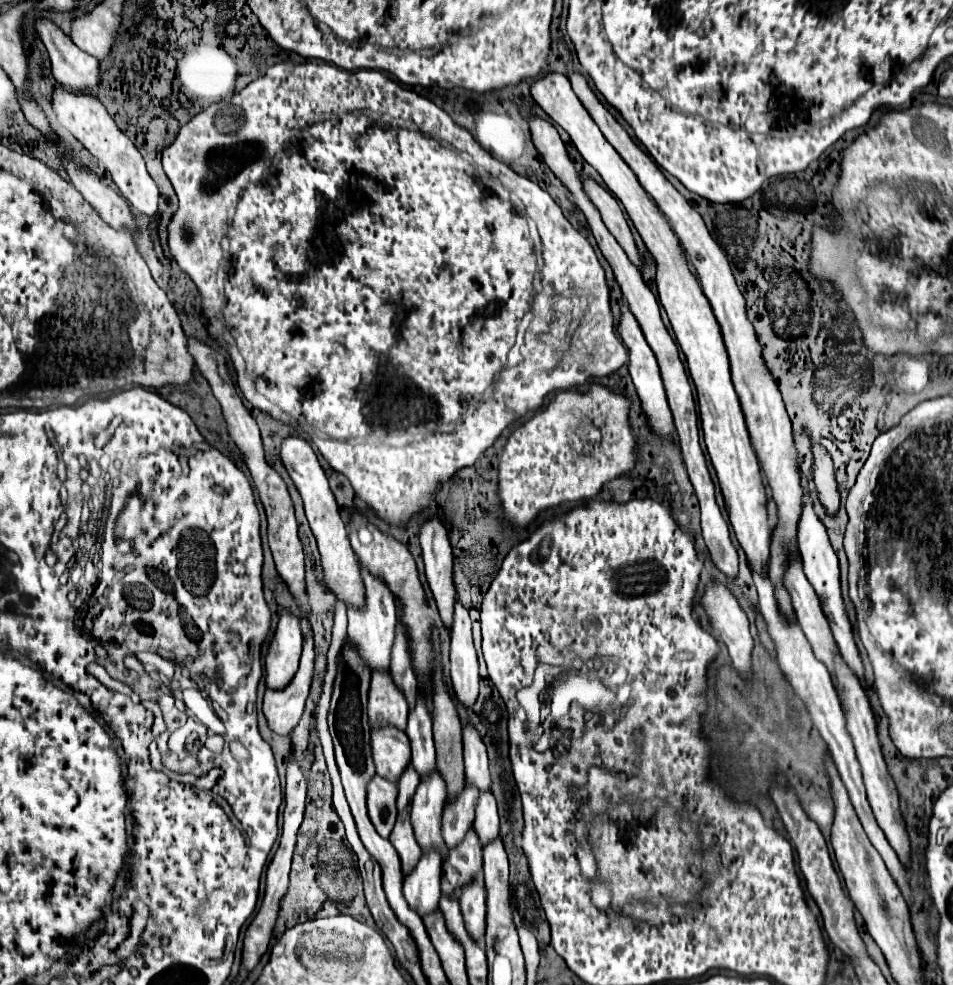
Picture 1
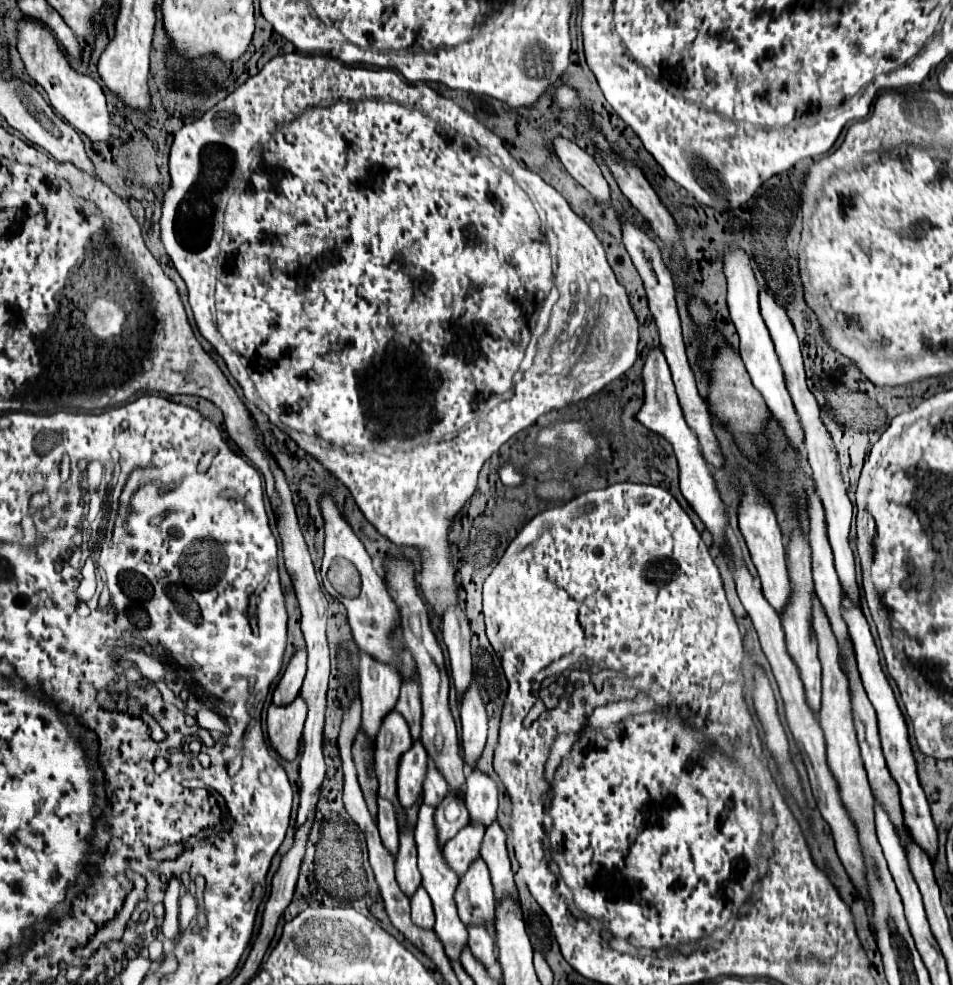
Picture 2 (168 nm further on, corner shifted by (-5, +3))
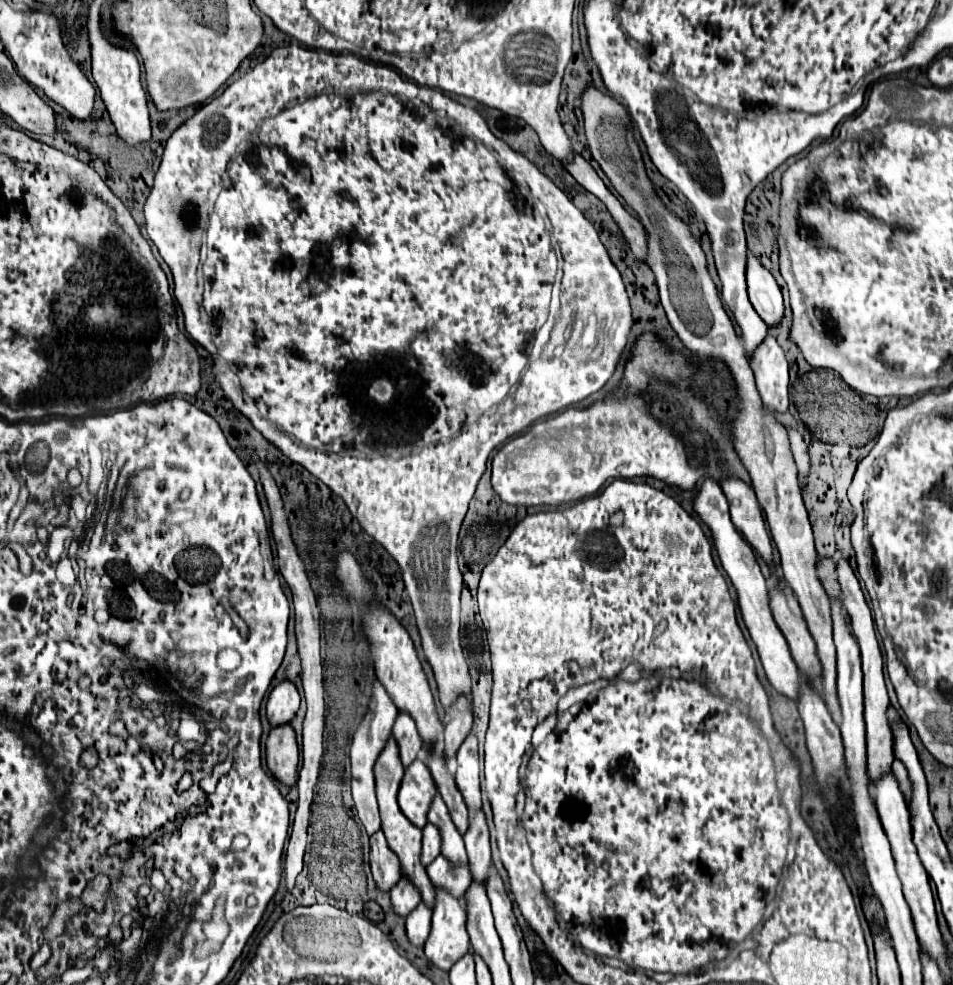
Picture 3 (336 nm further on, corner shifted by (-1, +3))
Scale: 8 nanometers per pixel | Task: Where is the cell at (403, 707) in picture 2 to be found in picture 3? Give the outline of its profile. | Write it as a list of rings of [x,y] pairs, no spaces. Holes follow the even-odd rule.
[[[399,713],[395,727],[393,727],[393,739],[397,741],[397,747],[399,747],[399,759],[401,759],[403,767],[407,769],[409,763],[413,763],[419,757],[417,739],[421,739],[417,733],[415,721],[407,713]]]

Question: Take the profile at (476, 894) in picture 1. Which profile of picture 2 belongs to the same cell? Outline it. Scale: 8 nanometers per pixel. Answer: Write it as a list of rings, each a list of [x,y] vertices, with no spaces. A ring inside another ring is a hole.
[[[481,923],[481,925],[467,925],[469,931],[469,949],[477,959],[485,965],[491,967],[495,963],[495,941],[491,931]]]

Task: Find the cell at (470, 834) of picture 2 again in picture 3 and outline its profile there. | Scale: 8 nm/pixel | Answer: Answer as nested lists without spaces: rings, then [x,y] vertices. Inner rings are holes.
[[[437,857],[431,865],[427,865],[427,875],[435,887],[445,887],[453,897],[461,899],[471,883],[469,867],[453,867],[445,857]]]

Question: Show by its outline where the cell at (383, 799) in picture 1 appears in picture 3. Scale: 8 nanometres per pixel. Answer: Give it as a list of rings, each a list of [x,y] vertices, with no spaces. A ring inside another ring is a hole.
[[[377,831],[377,835],[371,835],[371,873],[373,873],[375,885],[385,893],[389,893],[397,885],[397,879],[401,879],[399,859],[389,849],[383,831]]]

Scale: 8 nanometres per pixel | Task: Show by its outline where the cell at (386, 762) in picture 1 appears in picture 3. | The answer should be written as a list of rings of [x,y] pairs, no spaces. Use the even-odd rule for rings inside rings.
[[[417,759],[409,767],[409,771],[405,771],[405,777],[399,789],[399,807],[405,813],[405,817],[419,829],[423,829],[427,823],[429,803],[433,801],[435,793],[437,793],[437,787],[433,783],[431,771],[425,767],[421,759]]]

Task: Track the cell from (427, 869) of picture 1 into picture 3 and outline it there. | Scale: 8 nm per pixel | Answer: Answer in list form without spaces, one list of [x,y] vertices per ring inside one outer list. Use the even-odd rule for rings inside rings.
[[[419,903],[419,907],[407,917],[407,937],[413,945],[421,947],[429,935],[429,929],[431,929],[431,911],[423,903]]]

